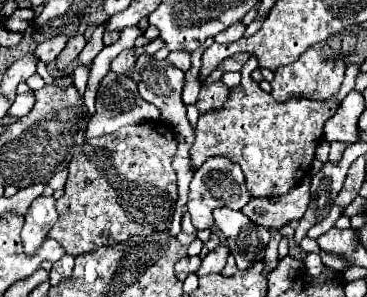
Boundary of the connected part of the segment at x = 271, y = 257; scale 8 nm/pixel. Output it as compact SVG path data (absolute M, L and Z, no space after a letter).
M270 229L270 241L268 241L268 245L266 245L266 249L264 249L264 259L266 259L266 271L270 271L270 269L276 269L276 265L278 265L278 241L280 241L280 231L278 229Z

